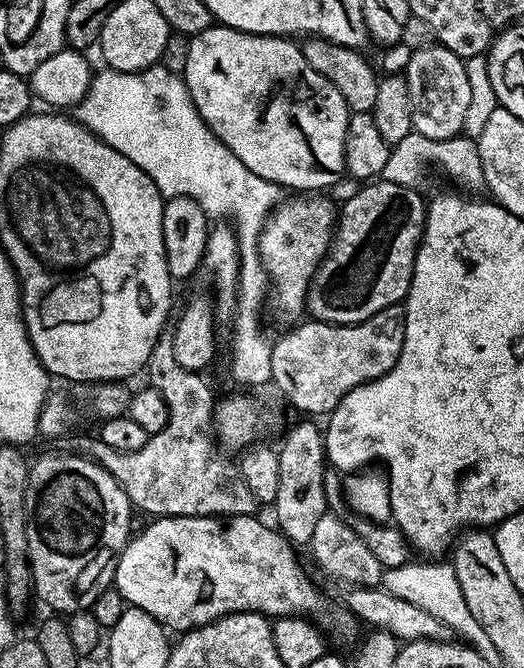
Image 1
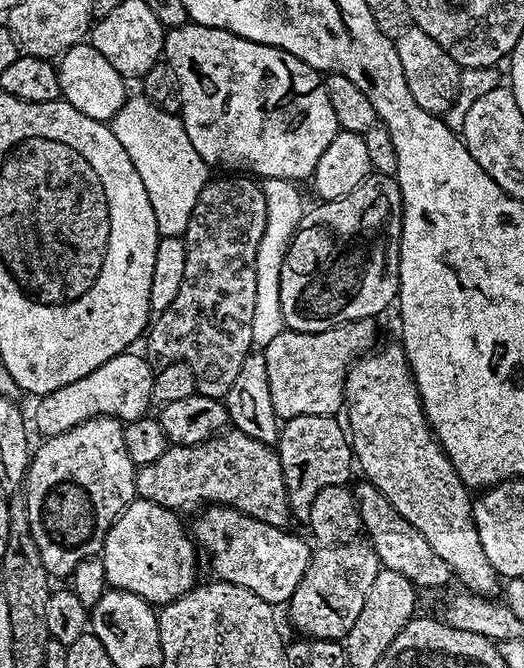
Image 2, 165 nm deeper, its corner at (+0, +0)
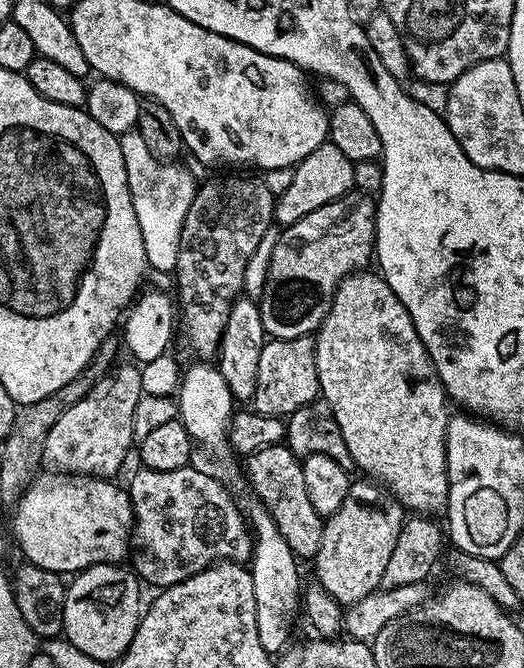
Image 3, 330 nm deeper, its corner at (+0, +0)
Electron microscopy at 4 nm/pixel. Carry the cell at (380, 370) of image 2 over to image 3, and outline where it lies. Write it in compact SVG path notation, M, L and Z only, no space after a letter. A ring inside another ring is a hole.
M361 270L347 276L338 287L336 287L336 297L332 299L332 305L328 311L328 317L320 325L315 333L316 341L316 369L318 370L318 382L320 383L320 396L334 410L334 418L338 422L338 430L342 430L342 438L346 441L346 450L350 450L350 458L353 465L361 468L365 477L371 478L375 483L385 487L399 504L412 514L427 514L436 518L447 509L448 506L448 471L446 470L446 426L450 415L450 401L445 393L442 382L436 373L434 362L426 350L426 346L418 338L418 330L414 330L414 322L402 306L398 294L390 290L390 286L385 282L383 276L372 270Z

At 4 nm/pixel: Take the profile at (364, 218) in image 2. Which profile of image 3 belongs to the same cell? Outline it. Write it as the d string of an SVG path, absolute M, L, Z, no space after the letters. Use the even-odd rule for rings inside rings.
M355 190L348 195L338 198L334 202L330 202L326 206L322 206L318 210L314 210L314 214L306 214L306 218L298 218L298 222L287 225L283 229L284 232L276 240L276 245L270 248L270 266L268 273L264 279L264 292L260 295L258 301L260 305L260 313L262 314L262 326L265 333L274 340L293 340L299 336L312 336L324 323L324 319L328 317L328 311L332 305L332 299L336 297L336 287L339 286L352 273L367 269L374 260L374 249L376 247L376 200L371 196L365 196Z

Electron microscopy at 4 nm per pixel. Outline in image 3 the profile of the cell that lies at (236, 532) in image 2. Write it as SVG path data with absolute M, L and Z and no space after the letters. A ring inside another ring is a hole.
M196 466L179 468L178 470L150 470L149 468L141 467L140 472L136 472L132 476L132 484L127 485L128 497L132 499L132 515L134 517L134 527L132 530L132 544L135 547L140 547L136 552L136 565L134 571L145 585L153 584L156 590L163 590L182 582L186 578L190 578L194 574L198 574L204 568L210 567L211 564L219 564L221 562L231 562L234 564L247 565L252 558L253 535L250 531L249 523L245 513L242 511L241 505L236 505L236 500L223 488L225 485L219 479L215 480L208 472L199 472Z

